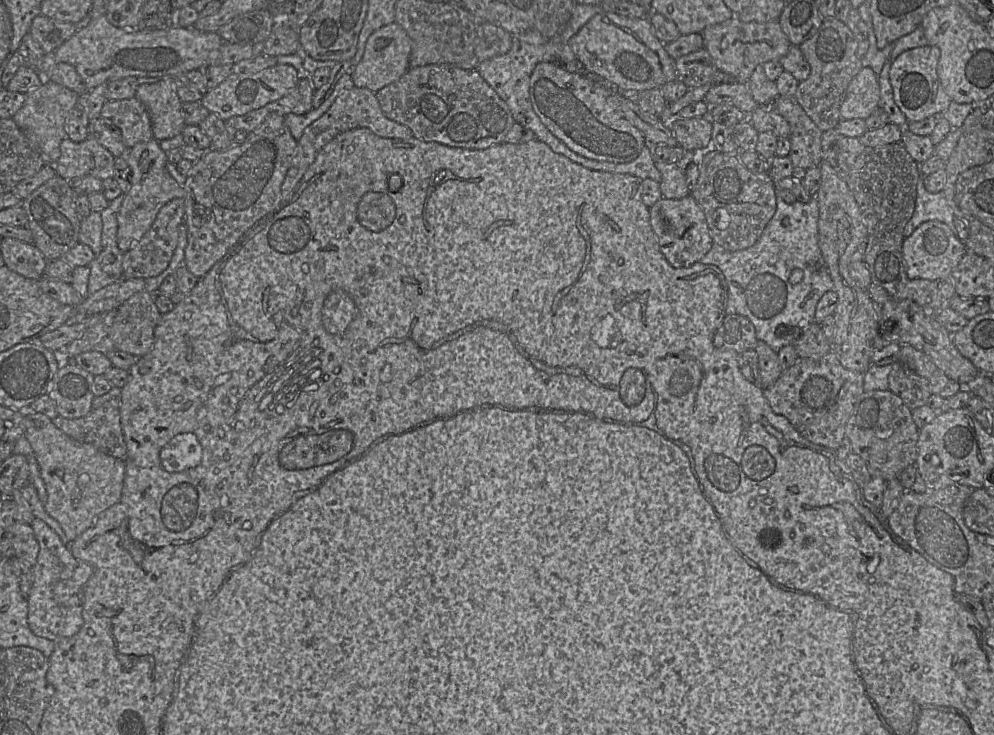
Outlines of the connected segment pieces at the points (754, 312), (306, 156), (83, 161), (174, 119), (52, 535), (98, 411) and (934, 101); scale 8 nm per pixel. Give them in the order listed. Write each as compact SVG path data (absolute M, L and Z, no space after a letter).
M815 196L802 203L786 203L776 197L776 210L756 242L743 250L728 251L713 243L711 249L699 260L701 264L715 266L726 282L726 314L747 317L755 327L758 340L775 352L791 344L804 326L815 321L817 303L827 291L834 288L833 281L818 246L818 203Z
M356 86L345 90L336 98L326 113L305 128L301 138L297 141L296 152L281 186L281 202L288 201L293 196L298 183L326 144L339 134L356 128L368 128L376 135L384 138L413 137L410 128L385 116L374 92Z
M88 135L82 142L65 137L60 144L60 156L53 165L56 176L69 183L84 176L100 180L114 177L115 158L98 141Z
M163 77L152 84L141 84L135 97L145 106L150 120L153 138L157 141L171 139L182 133L185 127L174 77Z
M34 518L31 526L39 544L39 553L33 568L33 585L28 595L28 625L36 636L58 642L76 634L83 625L84 592L91 575L91 566L76 559L69 545L63 544L60 537L42 520Z
M119 397L110 399L83 417L67 419L57 416L52 422L72 439L91 444L99 451L125 461L127 450Z
M927 44L906 50L892 61L889 80L894 102L909 122L921 121L930 116L941 116L952 101L944 92L937 76L939 58L939 49Z

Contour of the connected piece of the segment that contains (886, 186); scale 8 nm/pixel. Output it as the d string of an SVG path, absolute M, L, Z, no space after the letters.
M834 129L822 132L821 155L822 160L828 162L846 182L859 206L867 228L863 261L872 282L884 288L892 298L913 301L936 318L941 310L947 308L948 299L943 298L935 281L910 279L902 255L903 231L915 210L920 164L900 142L868 147L858 138L838 134Z

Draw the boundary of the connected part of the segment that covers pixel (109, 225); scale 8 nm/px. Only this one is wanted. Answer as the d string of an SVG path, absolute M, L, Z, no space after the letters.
M124 194L109 202L100 212L102 220L101 252L88 265L88 294L123 279L122 260L124 253L117 245L117 213L124 199Z

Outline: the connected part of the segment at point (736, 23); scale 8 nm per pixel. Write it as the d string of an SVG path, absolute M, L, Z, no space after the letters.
M736 16L702 31L704 47L709 52L715 66L735 78L738 83L745 83L751 73L769 60L780 59L789 48L790 41L778 19L766 23L743 22Z

